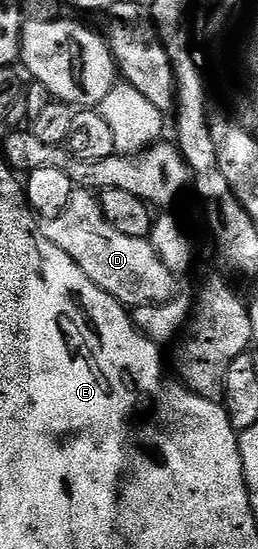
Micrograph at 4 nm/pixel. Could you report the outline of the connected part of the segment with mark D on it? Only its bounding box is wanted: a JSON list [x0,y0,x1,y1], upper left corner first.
[43,187,174,309]

